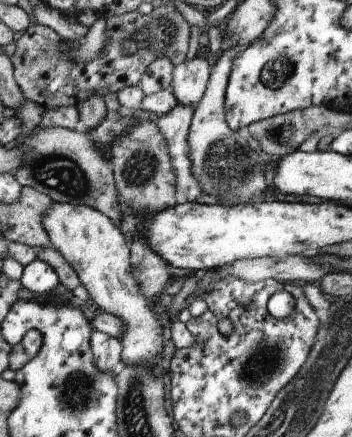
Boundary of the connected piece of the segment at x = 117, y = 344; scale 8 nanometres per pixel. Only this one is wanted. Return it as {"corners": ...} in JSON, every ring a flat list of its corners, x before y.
{"corners":[[94,330,91,332,90,344,95,365,104,373,112,373,112,369,121,361,123,355,121,340]]}

